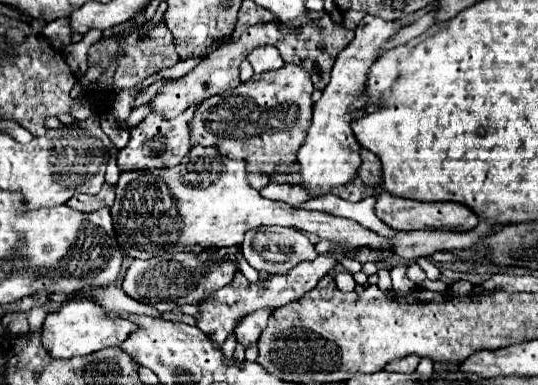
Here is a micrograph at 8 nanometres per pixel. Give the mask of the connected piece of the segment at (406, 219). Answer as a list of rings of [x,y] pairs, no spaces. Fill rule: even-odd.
[[[356,179],[354,183],[348,183],[346,187],[342,187],[342,191],[334,191],[334,195],[346,199],[346,201],[360,201],[368,195],[378,195],[376,201],[376,215],[392,229],[396,231],[410,231],[410,229],[452,229],[452,231],[470,231],[474,225],[478,225],[478,215],[474,215],[474,211],[470,207],[464,207],[462,203],[452,203],[452,201],[440,201],[440,203],[424,203],[424,201],[412,201],[412,199],[402,199],[402,197],[394,197],[390,193],[386,193],[380,187],[374,187],[374,191],[366,191],[366,187],[362,187],[360,179]]]

